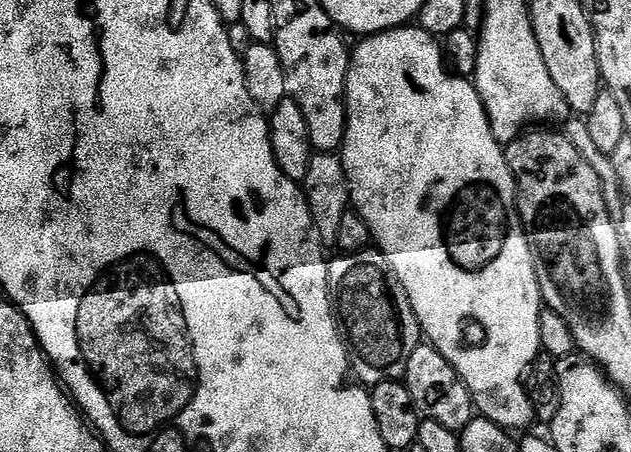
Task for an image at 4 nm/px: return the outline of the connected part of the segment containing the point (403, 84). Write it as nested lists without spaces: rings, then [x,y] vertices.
[[[402,27],[389,29],[386,33],[374,33],[366,36],[362,41],[365,42],[358,49],[354,48],[349,58],[349,74],[345,84],[345,141],[339,150],[345,168],[345,178],[349,184],[349,200],[352,208],[365,220],[372,244],[393,268],[397,282],[403,287],[428,344],[433,345],[443,355],[443,359],[451,363],[451,367],[455,367],[455,371],[469,388],[476,412],[484,420],[493,421],[506,431],[525,429],[529,424],[534,424],[535,418],[527,385],[524,380],[521,382],[521,376],[524,373],[526,376],[527,370],[542,352],[539,319],[543,302],[535,275],[531,247],[527,243],[525,229],[521,226],[521,213],[517,210],[516,176],[509,170],[504,148],[491,131],[481,96],[477,94],[476,84],[472,80],[450,72],[443,60],[443,49],[438,38],[430,33],[424,33],[420,27]]]

